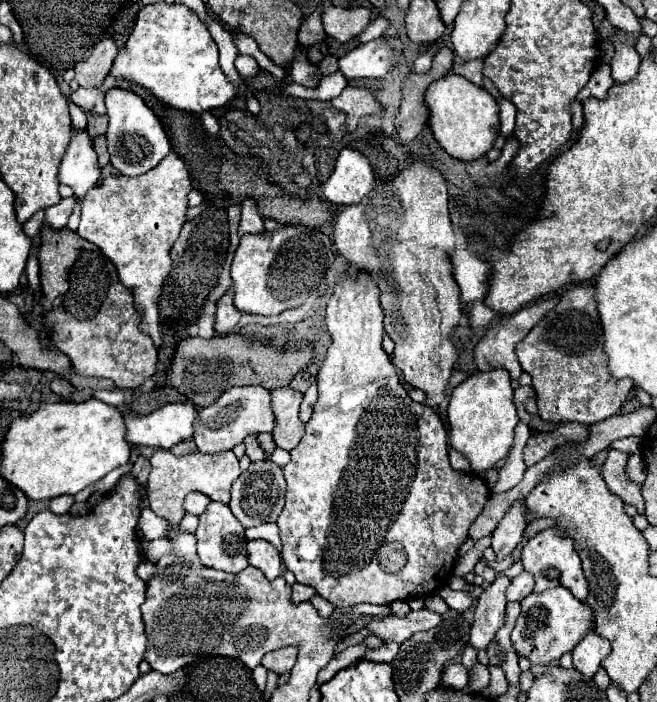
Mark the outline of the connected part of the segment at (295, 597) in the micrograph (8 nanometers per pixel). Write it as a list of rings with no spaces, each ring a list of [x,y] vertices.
[[[298,582],[292,586],[292,602],[294,602],[294,604],[306,602],[306,600],[310,600],[314,594],[316,594],[316,590],[314,590],[312,586],[306,586],[306,584],[298,584]]]

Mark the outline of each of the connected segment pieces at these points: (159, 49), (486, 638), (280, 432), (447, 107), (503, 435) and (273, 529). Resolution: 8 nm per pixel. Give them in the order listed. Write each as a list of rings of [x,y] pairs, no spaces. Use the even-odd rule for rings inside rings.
[[[156,2],[148,4],[138,12],[132,34],[128,36],[126,46],[118,52],[114,66],[110,70],[108,80],[102,90],[84,90],[78,88],[70,92],[66,98],[76,104],[82,112],[104,116],[104,94],[116,86],[118,80],[140,84],[150,90],[164,104],[202,114],[206,110],[214,110],[224,106],[236,96],[236,84],[226,78],[218,64],[218,48],[214,38],[208,32],[208,24],[202,22],[194,10],[176,2]]]
[[[496,574],[496,580],[492,586],[488,586],[482,596],[478,598],[476,612],[474,612],[474,622],[470,626],[470,640],[476,650],[482,650],[490,644],[498,628],[504,624],[506,618],[506,588],[510,584],[510,578],[504,574]]]
[[[292,386],[284,388],[274,388],[270,390],[270,402],[272,410],[276,416],[272,438],[278,448],[292,450],[304,436],[304,424],[300,422],[300,402],[302,402],[302,392],[294,390]]]
[[[448,74],[430,84],[424,94],[424,102],[428,106],[428,126],[438,146],[452,158],[470,162],[482,158],[494,146],[500,130],[498,104],[482,86],[476,86],[458,74]]]
[[[502,368],[492,372],[478,372],[464,380],[452,390],[448,404],[448,424],[450,424],[450,446],[462,452],[470,464],[472,472],[482,474],[498,460],[508,456],[514,442],[514,426],[518,414],[514,408],[514,390],[510,386],[510,376]]]
[[[276,522],[258,526],[258,528],[246,528],[244,534],[246,534],[248,540],[252,540],[252,538],[266,538],[268,542],[272,542],[278,548],[278,552],[282,552],[282,540],[280,540],[280,532],[278,532]]]

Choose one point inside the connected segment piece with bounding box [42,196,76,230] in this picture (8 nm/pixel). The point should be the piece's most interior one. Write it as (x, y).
(56, 217)

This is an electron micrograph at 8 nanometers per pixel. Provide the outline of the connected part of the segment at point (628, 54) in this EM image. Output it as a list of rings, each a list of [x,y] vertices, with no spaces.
[[[614,32],[610,36],[610,42],[616,48],[616,54],[614,54],[612,62],[610,62],[612,78],[614,78],[616,84],[630,82],[638,74],[640,56],[638,56],[638,52],[636,52],[636,48],[632,44],[620,44],[620,32]]]

